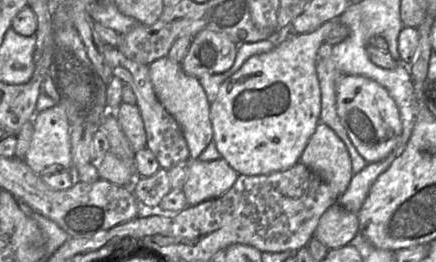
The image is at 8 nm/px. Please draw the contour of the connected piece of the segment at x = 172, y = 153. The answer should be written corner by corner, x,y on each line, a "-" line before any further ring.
104,44
104,58
112,70
112,75
120,78
124,84
128,84
132,88
144,123
147,148
153,152
160,167
169,170
181,162
189,161
190,151
182,129
157,98
148,65
128,59
116,47
109,44

